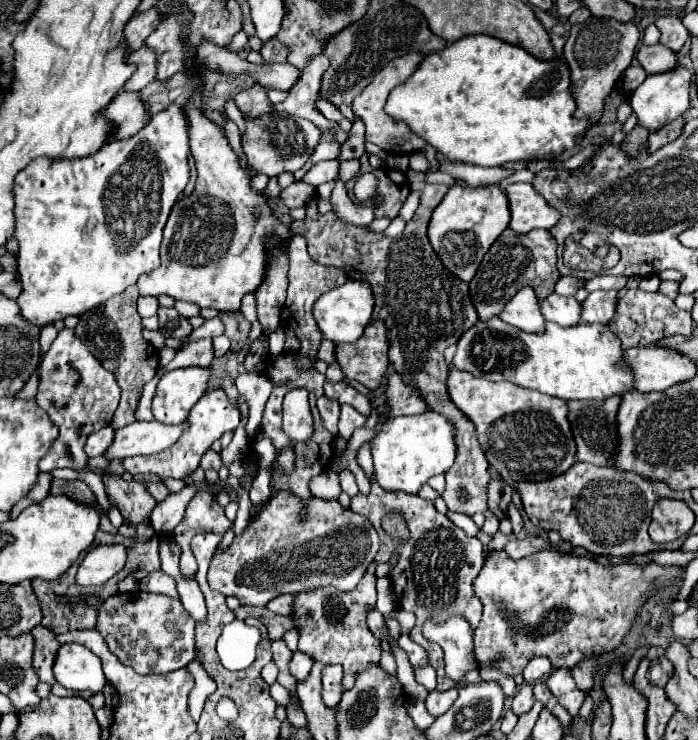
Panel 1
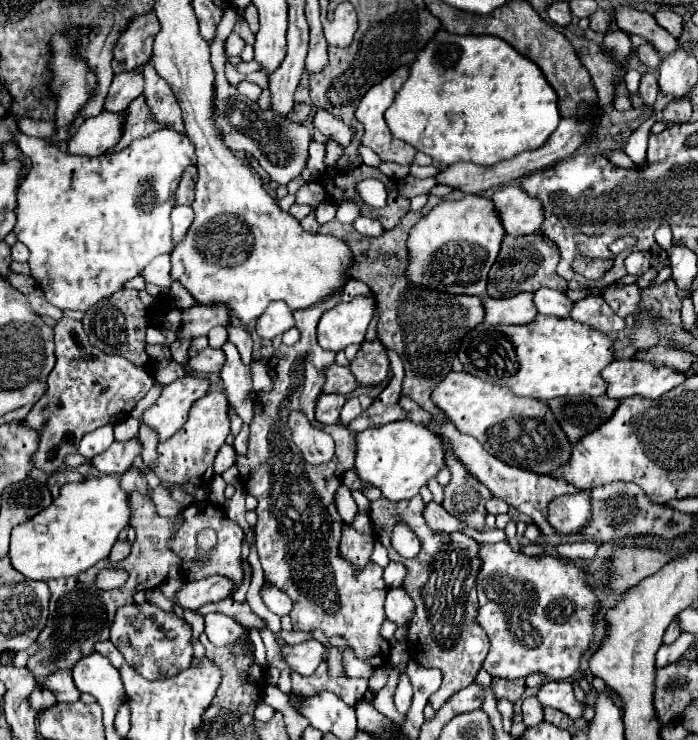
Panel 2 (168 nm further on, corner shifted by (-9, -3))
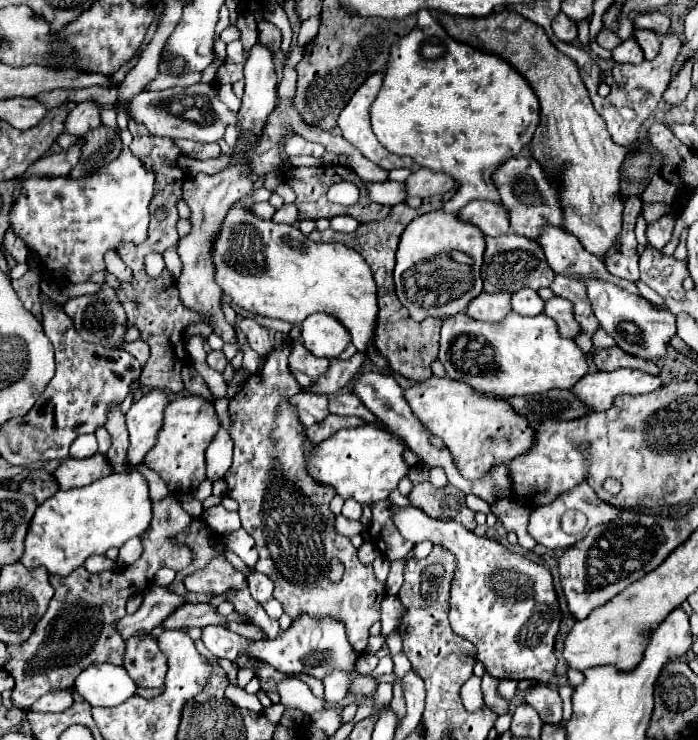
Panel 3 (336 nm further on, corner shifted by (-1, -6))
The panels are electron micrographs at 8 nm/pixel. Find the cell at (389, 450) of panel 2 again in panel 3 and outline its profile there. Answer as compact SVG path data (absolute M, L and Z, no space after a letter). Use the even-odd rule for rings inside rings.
M360 425L350 429L340 429L326 441L314 445L306 459L308 475L336 489L342 499L354 499L358 503L376 503L388 497L400 483L400 479L408 473L408 465L402 459L404 443L396 439L386 429L376 425Z

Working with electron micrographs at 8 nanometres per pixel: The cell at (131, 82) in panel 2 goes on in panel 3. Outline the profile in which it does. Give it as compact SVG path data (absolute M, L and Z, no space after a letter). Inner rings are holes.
M92 99L78 103L76 109L68 113L64 125L66 125L66 133L70 133L74 137L84 137L84 133L88 133L90 129L100 127L98 105Z

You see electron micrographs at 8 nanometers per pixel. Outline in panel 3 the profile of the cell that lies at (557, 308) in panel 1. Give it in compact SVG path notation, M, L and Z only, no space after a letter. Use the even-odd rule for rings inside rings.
M520 289L520 293L512 295L512 309L520 315L538 315L544 311L544 301L538 297L534 289Z

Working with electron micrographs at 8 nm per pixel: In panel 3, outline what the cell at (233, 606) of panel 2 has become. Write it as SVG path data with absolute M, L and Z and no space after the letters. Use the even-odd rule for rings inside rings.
M184 603L180 605L164 623L164 629L182 629L182 627L204 627L204 625L226 625L226 619L216 613L208 603Z

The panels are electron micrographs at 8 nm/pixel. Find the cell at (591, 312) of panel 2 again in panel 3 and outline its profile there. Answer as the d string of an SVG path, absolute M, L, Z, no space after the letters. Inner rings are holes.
M552 297L544 303L544 313L556 321L560 337L574 339L580 333L580 325L574 321L572 315L572 303L562 297Z

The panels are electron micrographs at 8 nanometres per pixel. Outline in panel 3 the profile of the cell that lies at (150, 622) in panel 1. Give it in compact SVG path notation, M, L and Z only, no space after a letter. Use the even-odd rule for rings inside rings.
M152 635L130 637L126 643L124 667L138 687L160 689L166 677L166 657Z

